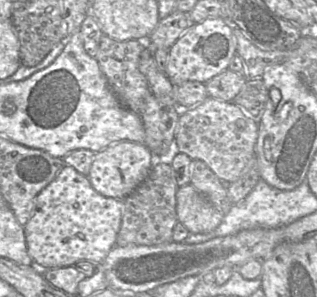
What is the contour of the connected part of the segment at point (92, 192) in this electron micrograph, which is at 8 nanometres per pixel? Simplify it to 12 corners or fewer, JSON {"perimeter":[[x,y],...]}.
{"perimeter":[[69,165],[24,227],[40,270],[101,262],[124,200]]}

